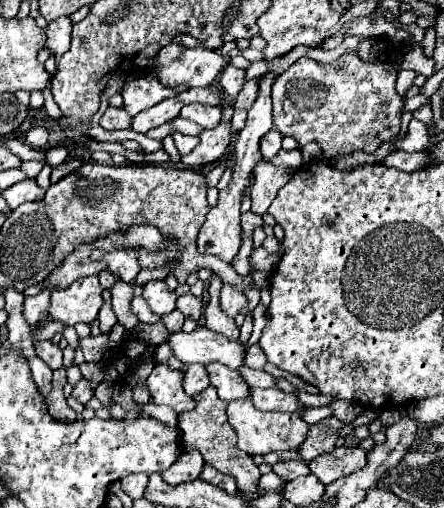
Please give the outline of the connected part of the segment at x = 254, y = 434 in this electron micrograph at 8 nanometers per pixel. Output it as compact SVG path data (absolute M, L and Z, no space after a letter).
M236 399L228 403L228 421L238 435L238 447L248 455L266 455L272 451L300 449L306 439L306 423L298 413L264 413L254 409L250 401Z

